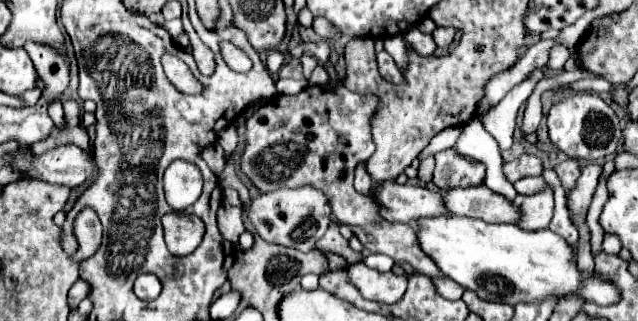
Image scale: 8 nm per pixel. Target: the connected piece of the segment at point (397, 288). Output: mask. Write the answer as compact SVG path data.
M362 264L348 266L346 274L366 300L394 304L406 292L406 274L396 276L394 272L378 272Z

